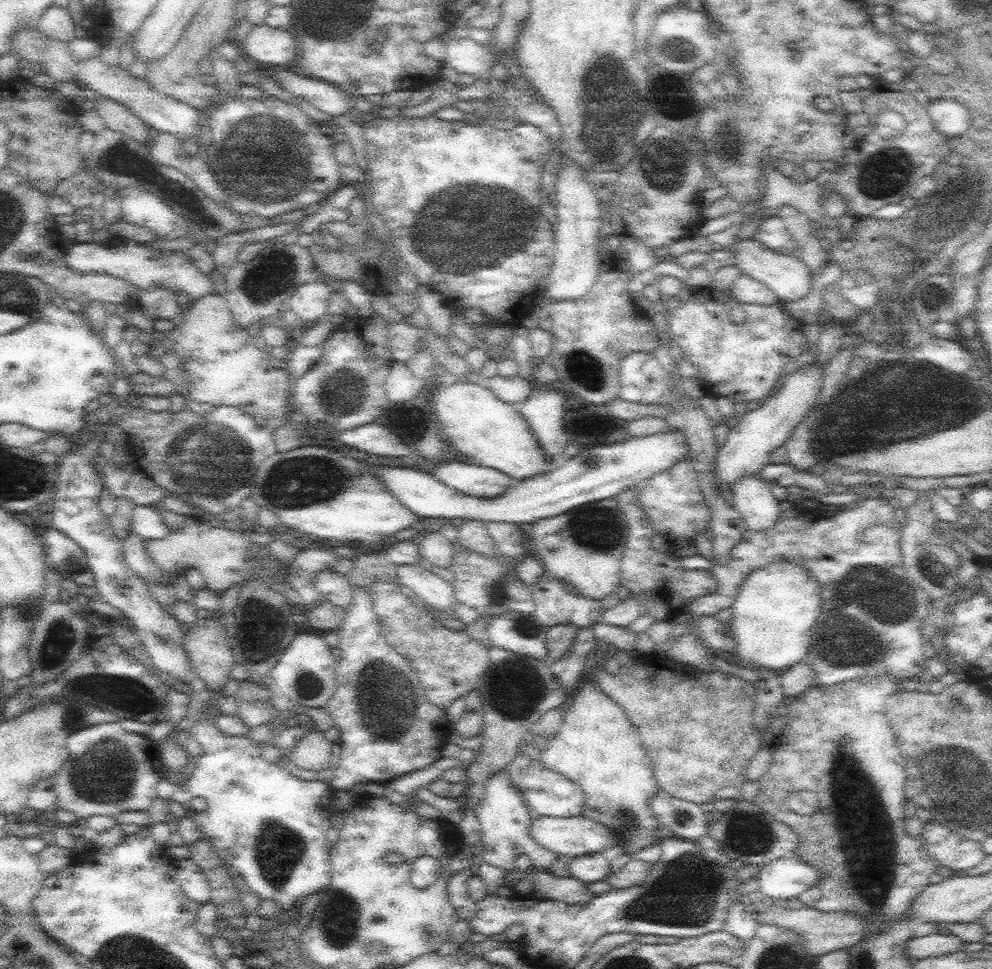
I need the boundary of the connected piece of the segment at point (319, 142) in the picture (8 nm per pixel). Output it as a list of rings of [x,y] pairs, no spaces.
[[[244,95],[229,96],[211,110],[209,125],[211,143],[204,152],[208,154],[207,163],[228,193],[232,207],[240,215],[252,213],[263,219],[272,219],[276,215],[321,204],[341,187],[341,172],[335,157],[338,137],[322,133],[318,121],[311,119],[295,101],[287,103],[274,96],[259,99],[249,99]]]

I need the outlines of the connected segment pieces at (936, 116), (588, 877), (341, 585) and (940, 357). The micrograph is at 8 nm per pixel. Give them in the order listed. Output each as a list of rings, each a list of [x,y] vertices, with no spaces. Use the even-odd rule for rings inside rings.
[[[942,99],[932,101],[928,110],[935,127],[940,132],[943,132],[946,137],[959,137],[970,128],[970,111],[956,100]]]
[[[603,852],[585,854],[572,858],[568,870],[570,870],[570,876],[589,885],[605,880],[606,876],[609,876],[611,872],[610,861]]]
[[[334,569],[318,573],[315,578],[315,587],[319,590],[323,602],[330,601],[333,605],[345,610],[354,600],[354,587],[350,579]]]
[[[936,335],[920,346],[924,352],[924,360],[942,366],[946,370],[956,374],[967,373],[972,366],[976,366],[974,356],[964,348],[965,344],[954,342],[954,340],[944,340]]]

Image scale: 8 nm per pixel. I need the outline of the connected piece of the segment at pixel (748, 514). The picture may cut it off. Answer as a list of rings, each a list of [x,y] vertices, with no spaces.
[[[760,476],[741,478],[731,486],[735,509],[752,532],[771,529],[781,511],[781,502],[772,493],[773,486]]]

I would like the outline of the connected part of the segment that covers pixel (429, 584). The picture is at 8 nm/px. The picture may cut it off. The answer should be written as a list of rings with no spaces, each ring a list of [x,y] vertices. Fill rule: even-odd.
[[[420,562],[397,566],[397,572],[395,580],[423,605],[450,613],[455,601],[455,590],[449,575],[442,576],[426,570]]]

